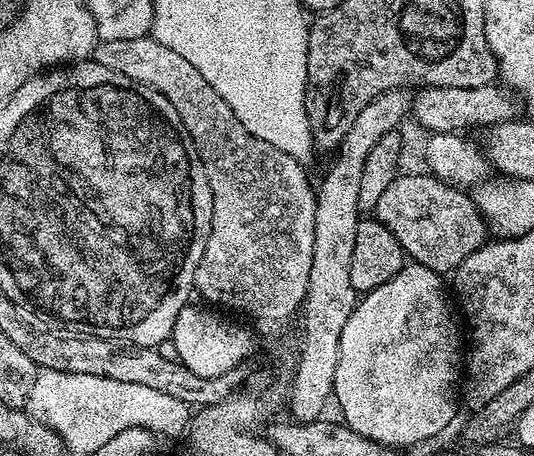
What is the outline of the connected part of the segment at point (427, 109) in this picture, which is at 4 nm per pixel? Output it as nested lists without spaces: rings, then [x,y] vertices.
[[[496,82],[487,84],[486,86],[470,86],[469,88],[463,88],[462,86],[430,88],[424,86],[413,95],[410,116],[411,119],[416,119],[417,122],[425,128],[425,133],[435,134],[438,132],[454,132],[460,134],[465,130],[468,130],[464,128],[481,128],[481,130],[484,130],[491,125],[501,124],[502,122],[511,120],[517,115],[516,108],[518,112],[517,97],[513,95],[509,89]]]

